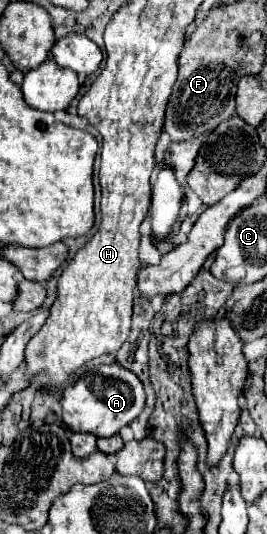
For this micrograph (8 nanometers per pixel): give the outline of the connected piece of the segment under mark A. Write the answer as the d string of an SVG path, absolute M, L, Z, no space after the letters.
M98 363L84 371L74 385L68 385L62 391L62 421L70 431L86 431L72 433L72 453L76 457L88 457L96 451L96 437L112 437L120 431L120 427L128 425L144 407L144 387L140 379L124 369L118 363L106 365Z

